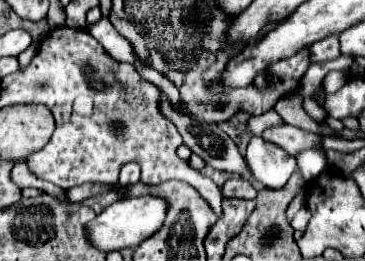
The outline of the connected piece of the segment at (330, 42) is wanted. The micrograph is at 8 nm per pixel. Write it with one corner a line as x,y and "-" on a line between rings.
329,34
327,38
311,44
311,56
313,62
325,62
325,60
333,60
337,58
339,52
339,38
335,34

